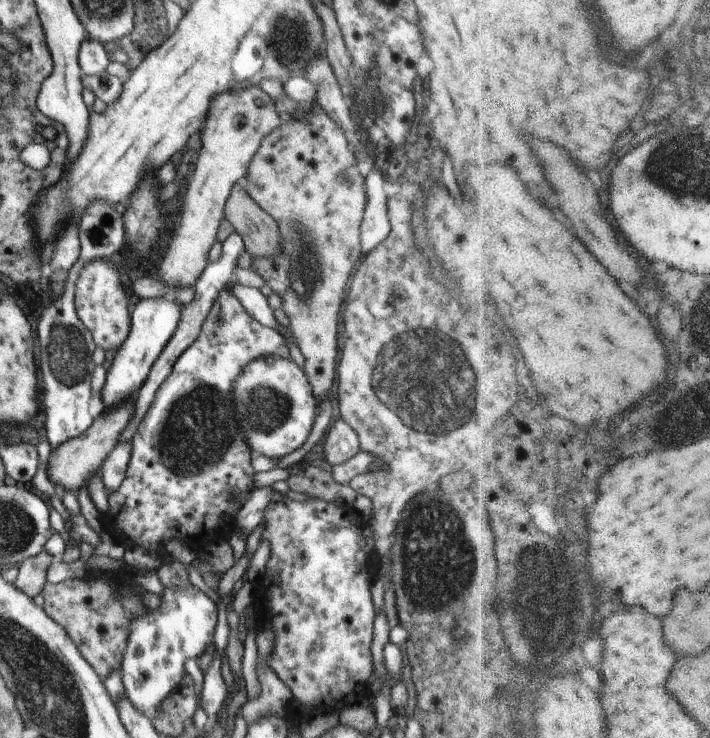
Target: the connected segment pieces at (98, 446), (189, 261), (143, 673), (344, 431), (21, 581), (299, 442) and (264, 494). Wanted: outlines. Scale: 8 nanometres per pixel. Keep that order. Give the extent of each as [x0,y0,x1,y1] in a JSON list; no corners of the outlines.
[[47,400,135,494],[158,85,279,288],[120,587,218,717],[323,418,361,469],[14,550,53,598],[231,357,319,459],[234,487,273,537]]

